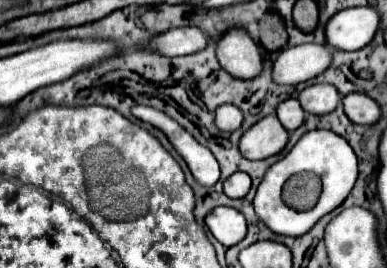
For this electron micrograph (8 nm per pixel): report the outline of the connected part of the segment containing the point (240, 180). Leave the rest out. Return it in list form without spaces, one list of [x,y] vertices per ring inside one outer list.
[[[236,172],[224,180],[224,194],[230,198],[244,198],[250,190],[250,176],[246,172]]]

